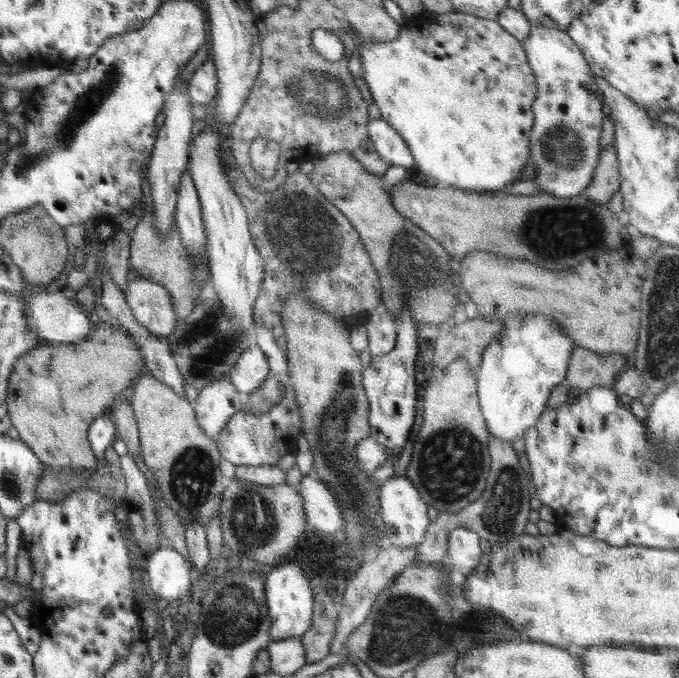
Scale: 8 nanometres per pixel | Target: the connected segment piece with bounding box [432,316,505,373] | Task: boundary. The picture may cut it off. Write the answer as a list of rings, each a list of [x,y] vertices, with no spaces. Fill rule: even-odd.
[[[484,317],[467,319],[463,324],[452,324],[452,330],[446,336],[440,336],[434,344],[434,367],[445,369],[458,358],[467,361],[470,370],[479,370],[484,349],[496,337],[504,323],[491,321]]]

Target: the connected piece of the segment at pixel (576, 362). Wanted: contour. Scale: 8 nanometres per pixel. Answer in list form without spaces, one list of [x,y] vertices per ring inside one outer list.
[[[576,346],[572,351],[568,370],[565,374],[565,383],[567,386],[576,386],[585,392],[595,386],[612,387],[618,375],[627,367],[624,364],[626,356],[619,353],[602,354]]]

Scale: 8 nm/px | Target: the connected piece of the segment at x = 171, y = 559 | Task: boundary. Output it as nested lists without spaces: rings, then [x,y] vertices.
[[[163,545],[145,558],[145,583],[158,599],[171,602],[184,600],[190,589],[196,588],[191,564],[174,547]]]

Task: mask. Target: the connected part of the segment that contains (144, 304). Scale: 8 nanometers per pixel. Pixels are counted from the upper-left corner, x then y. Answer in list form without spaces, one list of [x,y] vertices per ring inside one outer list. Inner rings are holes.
[[[137,278],[126,286],[125,301],[134,318],[154,335],[169,338],[176,326],[176,313],[169,290],[162,284]]]

